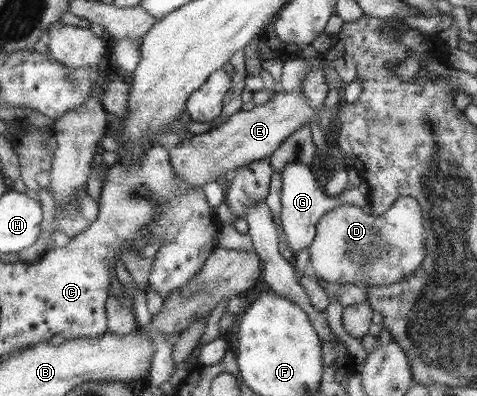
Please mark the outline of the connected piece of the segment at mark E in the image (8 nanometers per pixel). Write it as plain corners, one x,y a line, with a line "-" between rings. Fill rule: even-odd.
272,91
272,97
263,104
255,105
247,111
240,109
232,113
224,122
220,122
207,132
193,135
190,142
179,143
176,148
171,149
169,155
179,177
193,189
200,189
203,184
227,178
238,167
270,156
278,150
281,142
287,139
292,131
307,127
310,121
318,123
326,142
334,117
333,109
324,109
324,106
320,107
319,111
314,111
302,91

